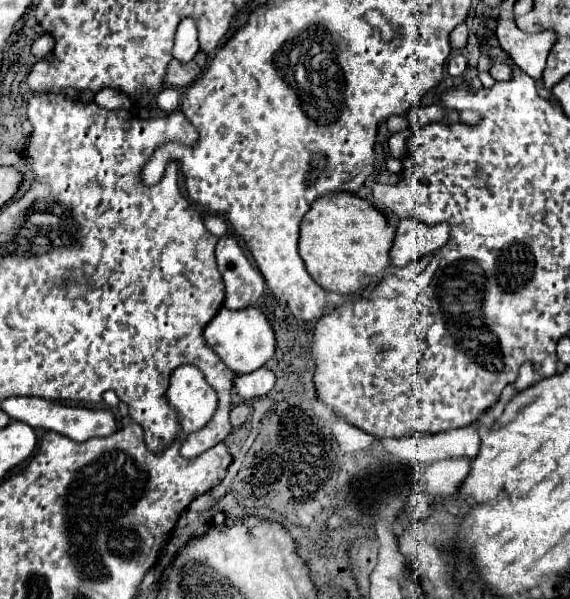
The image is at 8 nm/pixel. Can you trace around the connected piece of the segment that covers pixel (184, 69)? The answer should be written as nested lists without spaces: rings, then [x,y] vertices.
[[[199,52],[191,62],[171,60],[167,74],[165,74],[165,84],[185,88],[185,86],[193,84],[203,74],[205,66],[207,66],[207,56],[203,52]]]

